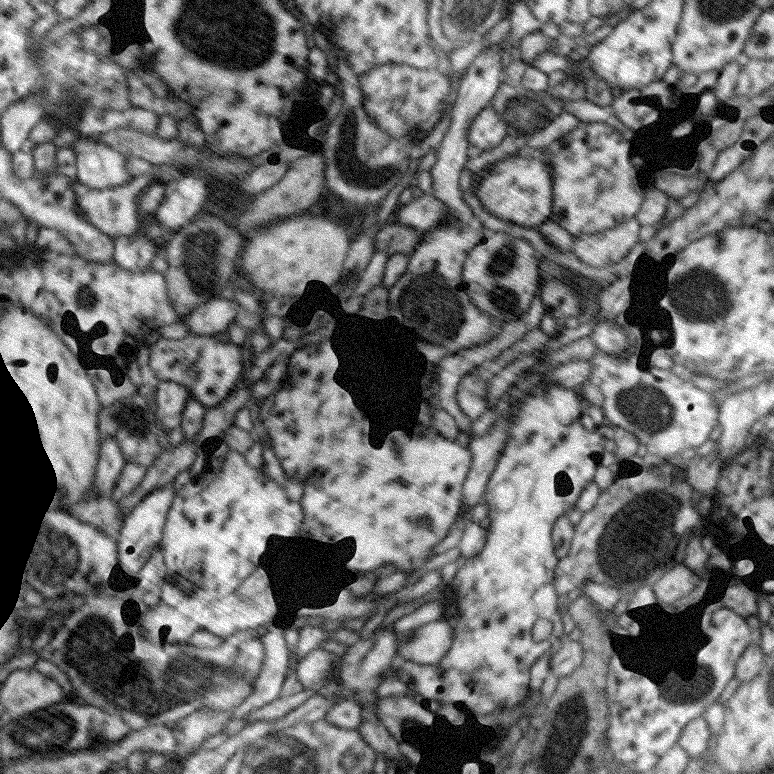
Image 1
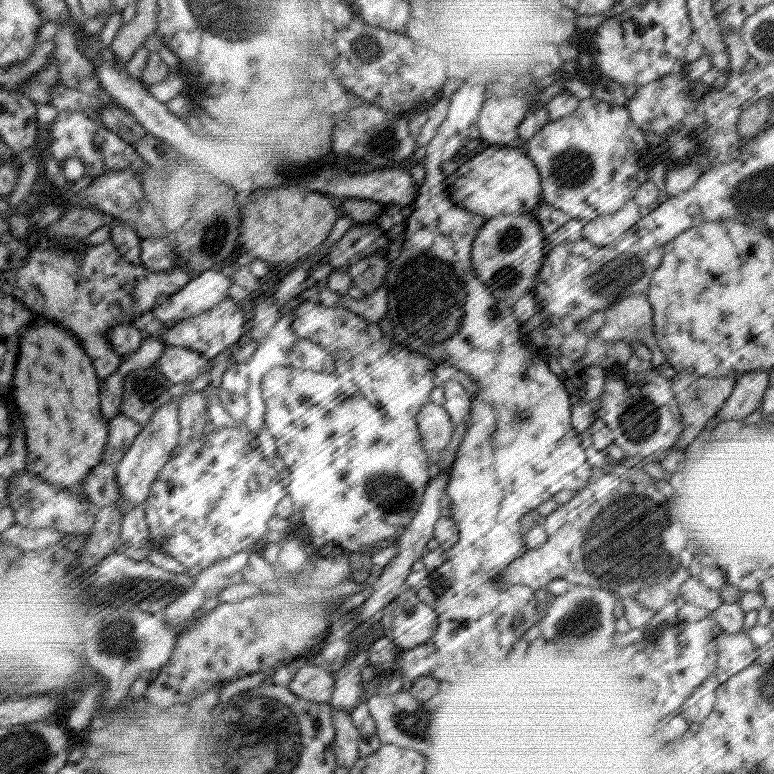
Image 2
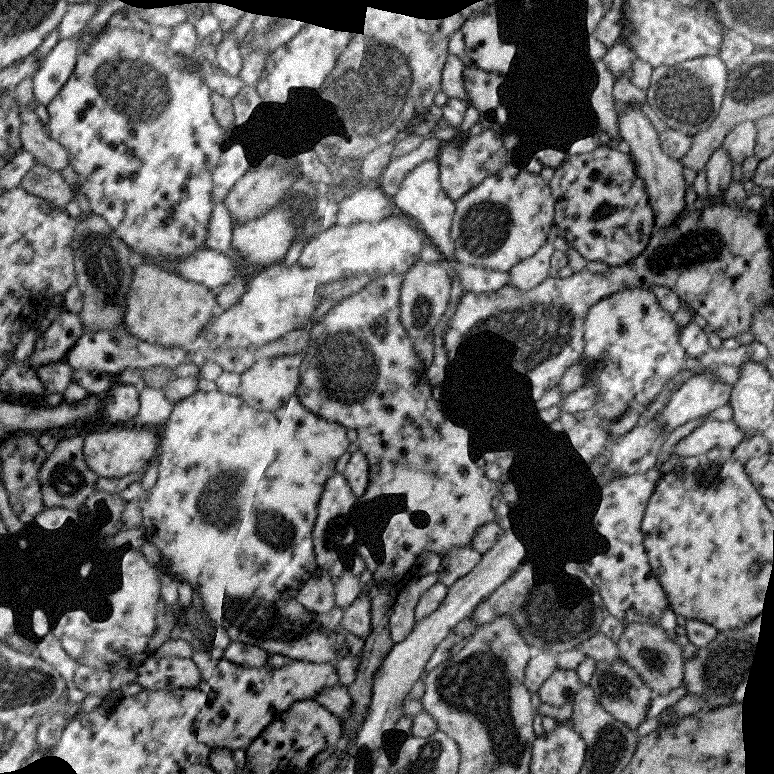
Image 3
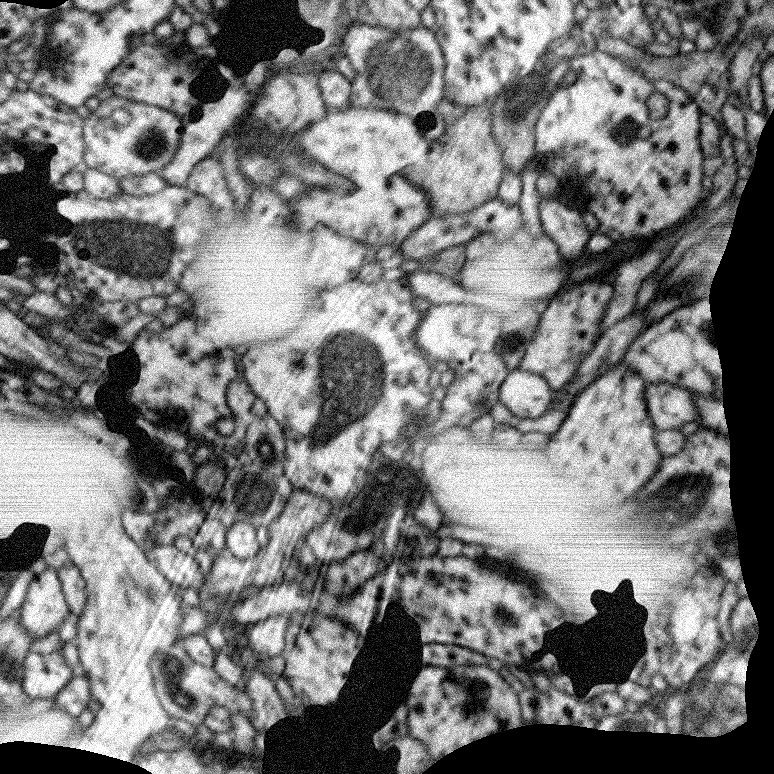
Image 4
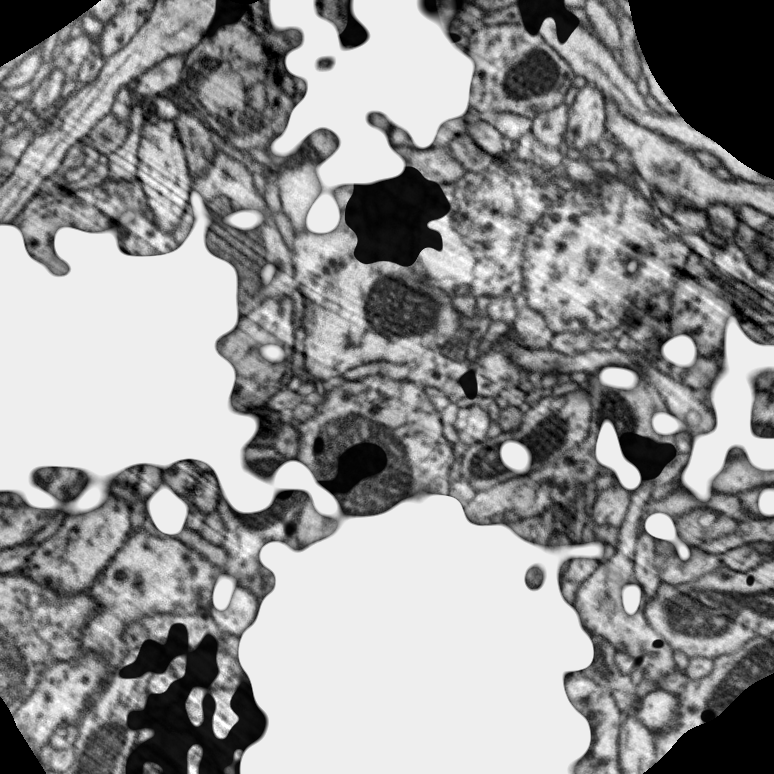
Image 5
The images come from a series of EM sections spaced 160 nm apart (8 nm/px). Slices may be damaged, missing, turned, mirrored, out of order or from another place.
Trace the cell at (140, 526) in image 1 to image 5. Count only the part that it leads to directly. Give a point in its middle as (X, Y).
(236, 609)

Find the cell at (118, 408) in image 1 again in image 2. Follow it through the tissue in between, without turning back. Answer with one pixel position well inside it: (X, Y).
(146, 392)

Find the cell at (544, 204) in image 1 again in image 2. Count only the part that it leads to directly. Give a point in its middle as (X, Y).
(494, 182)

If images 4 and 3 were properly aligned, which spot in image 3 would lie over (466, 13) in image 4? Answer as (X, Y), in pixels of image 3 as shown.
(190, 186)

